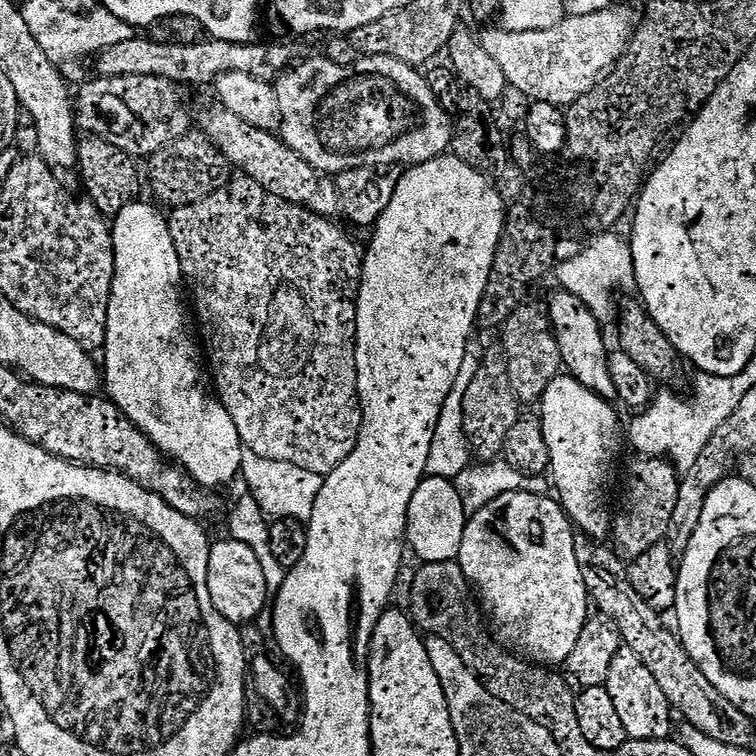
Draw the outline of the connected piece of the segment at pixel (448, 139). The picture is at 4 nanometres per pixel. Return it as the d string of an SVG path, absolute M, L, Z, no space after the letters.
M365 56L357 59L354 65L338 66L325 58L319 58L319 60L305 58L295 66L288 68L275 81L274 87L278 98L278 106L280 107L280 121L278 124L280 139L283 140L286 146L290 146L290 150L294 150L294 154L301 156L311 168L316 169L321 174L339 174L352 171L355 168L378 170L378 168L388 168L391 164L411 166L422 162L430 162L434 158L445 155L451 149L454 124L450 119L449 113L444 112L438 102L438 98L434 98L434 90L430 90L425 73L406 62L398 62L394 58L386 58L385 56Z

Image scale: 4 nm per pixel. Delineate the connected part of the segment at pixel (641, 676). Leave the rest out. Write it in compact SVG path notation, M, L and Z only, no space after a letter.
M621 646L618 654L614 654L614 662L610 662L610 674L603 687L607 688L618 709L618 718L622 718L629 740L666 740L673 735L672 703L666 698L662 686L658 686L658 678L650 674L646 662L642 662L634 650Z

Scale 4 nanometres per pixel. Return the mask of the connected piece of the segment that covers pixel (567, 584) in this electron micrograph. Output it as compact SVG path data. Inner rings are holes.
M520 491L502 494L472 514L464 525L458 563L479 599L485 605L489 604L486 612L490 620L492 615L491 631L509 649L521 653L533 652L537 656L535 659L544 666L563 665L570 650L574 650L578 634L582 634L584 623L590 615L590 597L578 566L576 538L577 533L568 519L568 513L559 499L548 494Z

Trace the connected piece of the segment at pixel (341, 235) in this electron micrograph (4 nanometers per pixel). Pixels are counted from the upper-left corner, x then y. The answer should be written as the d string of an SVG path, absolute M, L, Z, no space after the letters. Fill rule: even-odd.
M236 178L231 181L227 188L218 190L214 194L210 194L206 198L202 198L202 202L192 204L190 206L182 206L181 208L173 208L170 212L168 221L168 229L172 235L178 256L181 258L182 270L184 271L184 279L187 287L192 287L192 298L190 300L196 303L196 316L200 319L200 328L204 331L204 340L202 338L203 347L206 349L206 360L212 363L212 372L210 368L210 376L216 379L215 395L223 404L226 411L230 414L230 418L234 418L234 426L238 426L238 434L240 435L241 445L248 452L254 452L264 458L271 460L281 460L282 462L290 462L294 466L302 466L304 470L310 470L314 474L325 477L329 476L338 466L342 466L342 462L346 462L346 458L350 454L350 450L354 450L356 439L360 437L360 427L364 424L364 412L360 408L360 395L356 389L356 298L360 294L360 276L364 273L364 261L362 259L361 249L356 249L356 244L339 228L338 225L327 216L320 216L317 212L312 212L308 208L304 208L301 204L295 204L289 200L278 198L274 194L270 194L262 186L258 186L258 182L247 178Z

